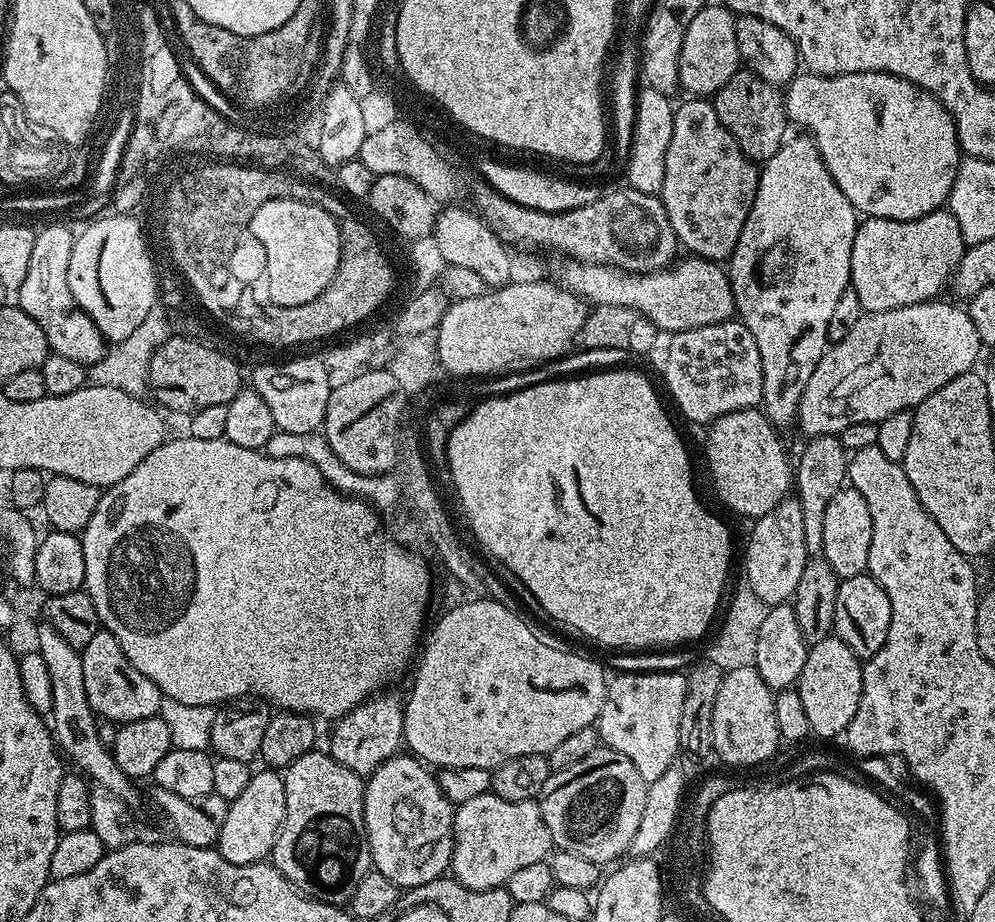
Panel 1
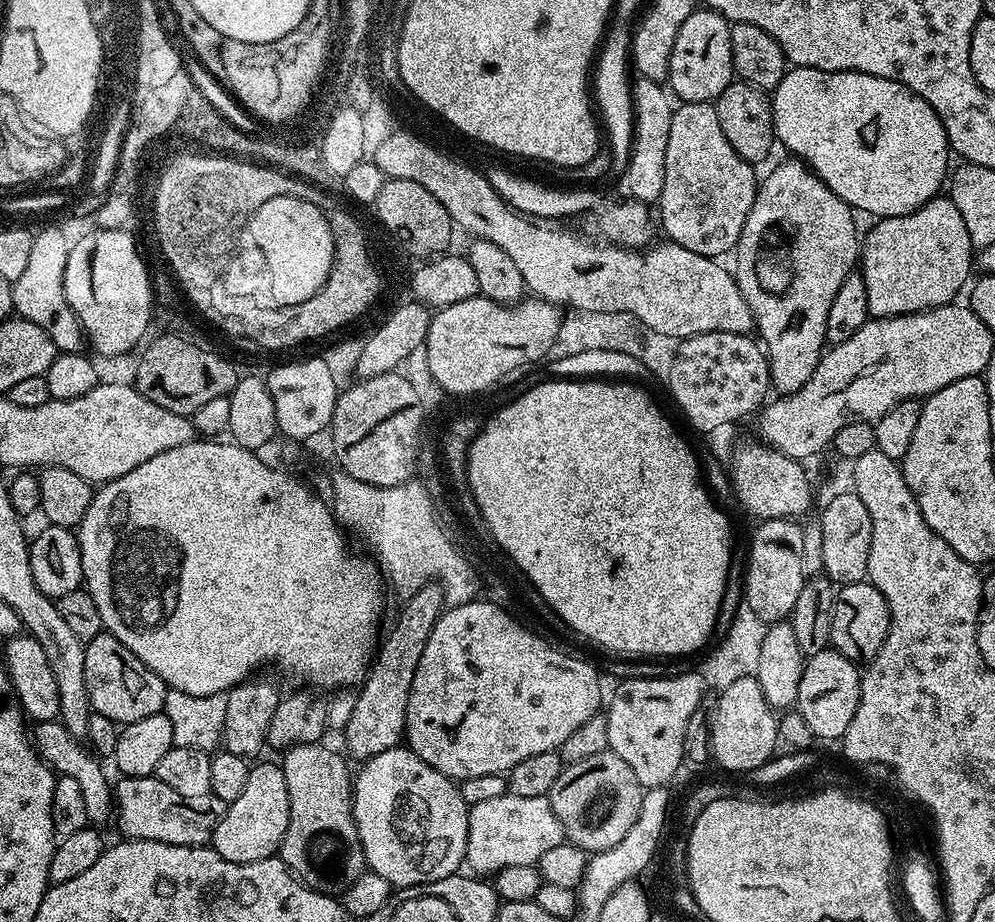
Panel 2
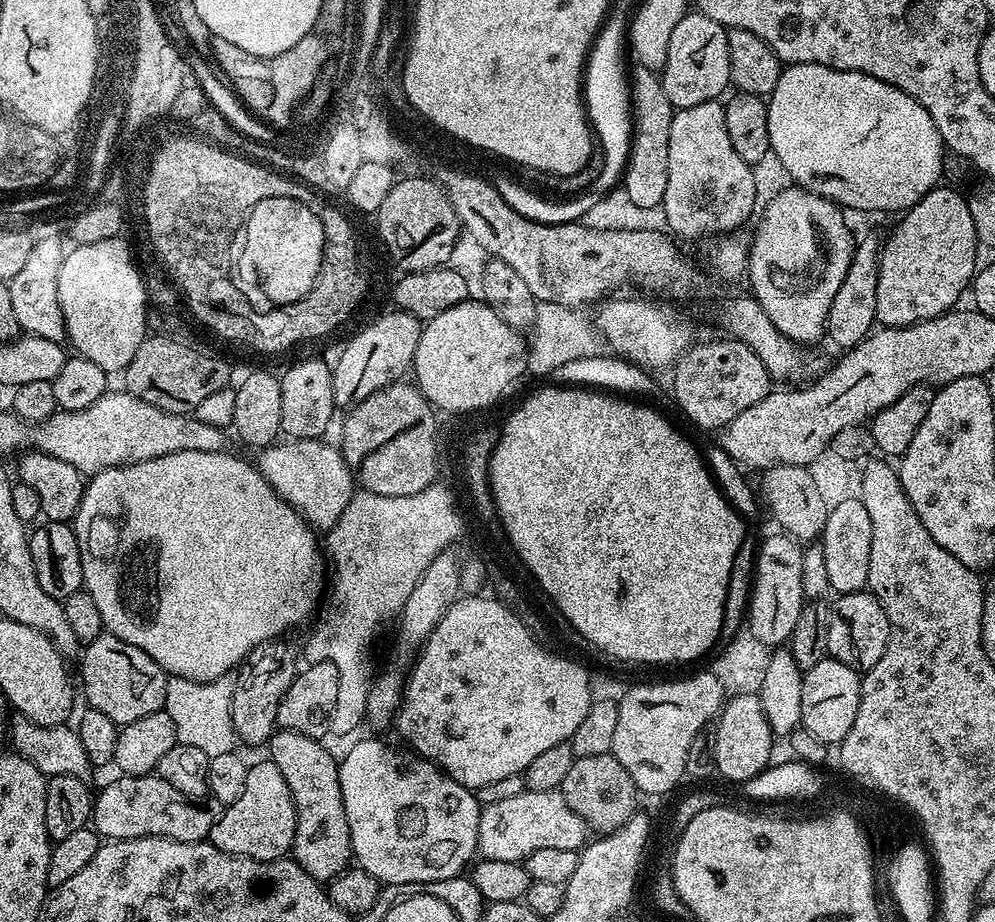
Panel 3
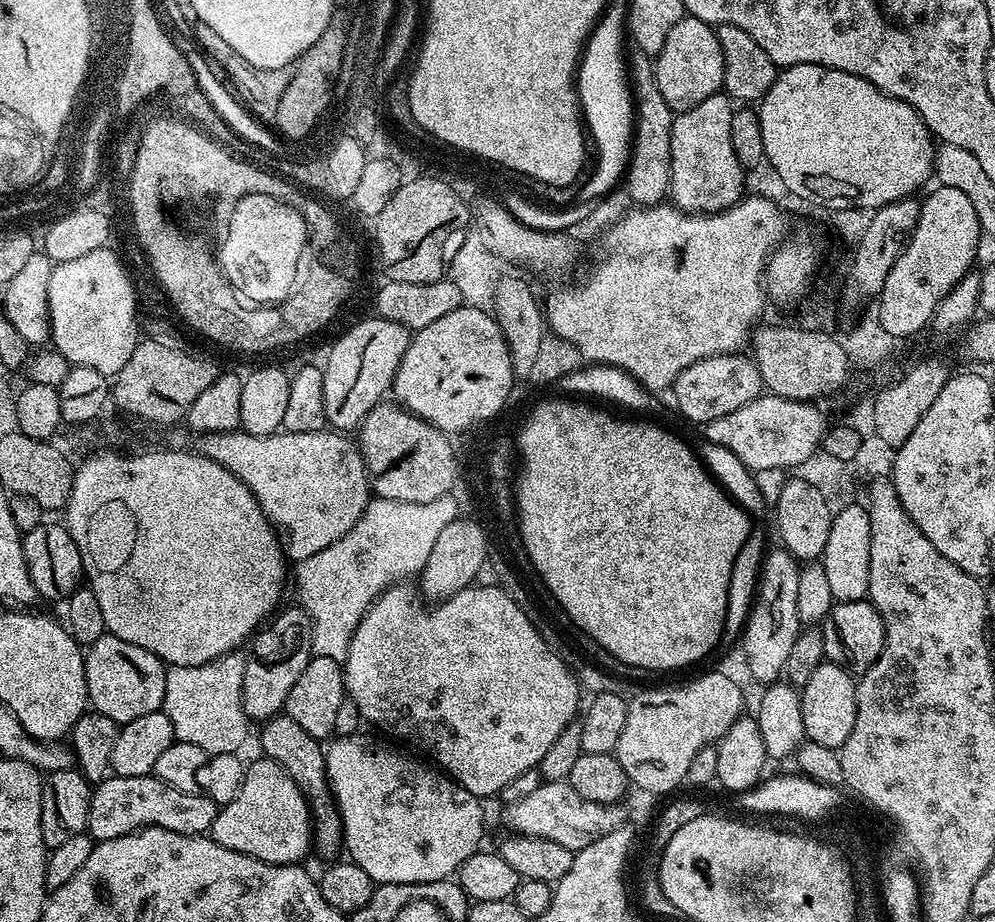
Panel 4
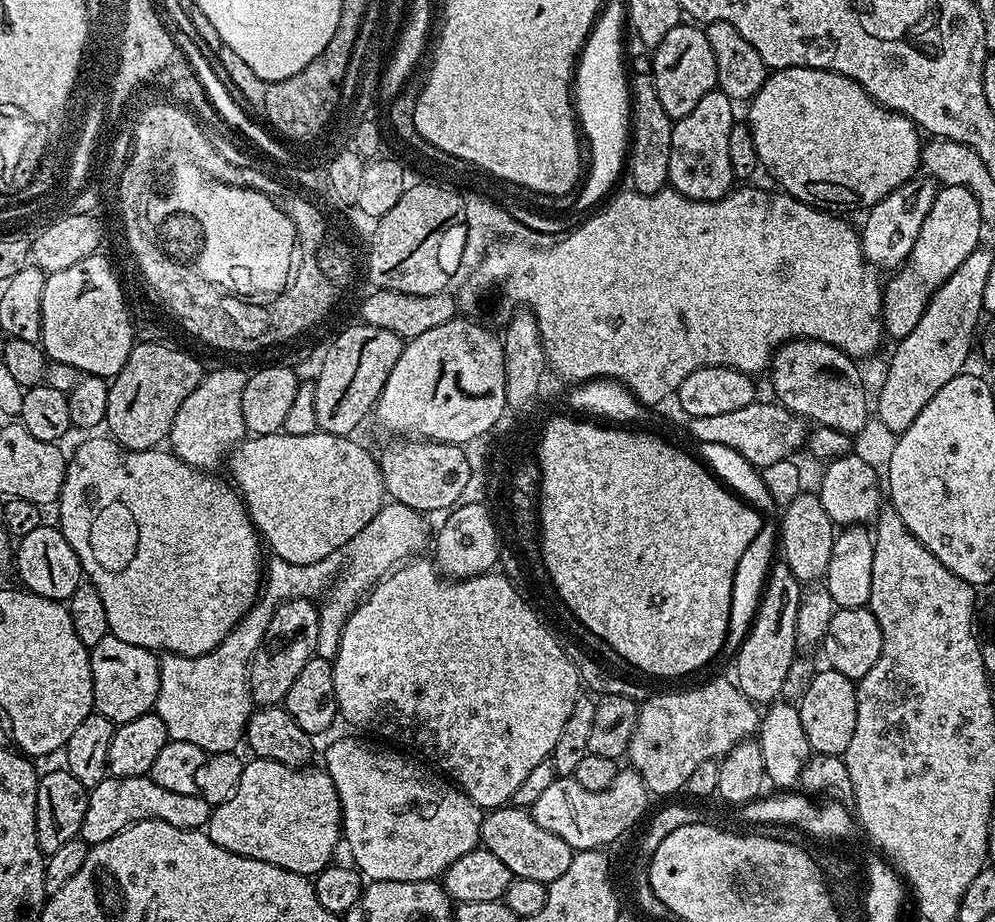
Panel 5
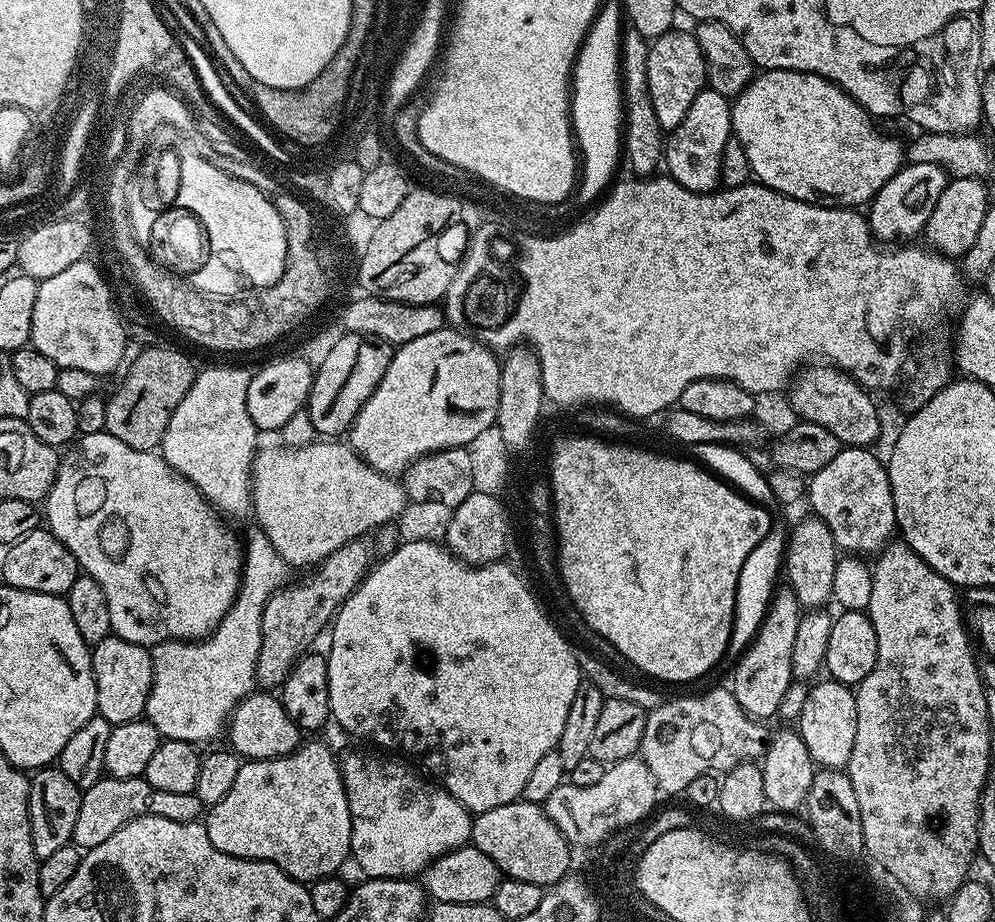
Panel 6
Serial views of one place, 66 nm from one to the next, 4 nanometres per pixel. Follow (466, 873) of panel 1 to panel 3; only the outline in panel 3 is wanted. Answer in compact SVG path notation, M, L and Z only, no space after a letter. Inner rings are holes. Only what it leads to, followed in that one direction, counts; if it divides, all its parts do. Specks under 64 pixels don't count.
M525 790L514 798L485 804L478 822L479 855L485 860L523 862L534 850L583 849L590 840L590 825L566 802L563 791L530 792Z

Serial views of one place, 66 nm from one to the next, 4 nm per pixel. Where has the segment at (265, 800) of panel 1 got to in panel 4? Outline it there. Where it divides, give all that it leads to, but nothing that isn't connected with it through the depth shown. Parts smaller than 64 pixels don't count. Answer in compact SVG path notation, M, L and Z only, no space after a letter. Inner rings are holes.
M259 759L245 767L238 798L217 811L210 835L226 846L226 850L238 850L262 862L300 864L312 848L312 814L308 811L308 799L273 760Z

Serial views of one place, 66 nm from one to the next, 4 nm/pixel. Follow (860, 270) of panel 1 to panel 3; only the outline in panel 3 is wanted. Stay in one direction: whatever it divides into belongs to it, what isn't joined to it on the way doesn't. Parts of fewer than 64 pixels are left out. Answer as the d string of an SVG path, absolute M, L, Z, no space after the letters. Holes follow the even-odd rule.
M931 188L919 202L899 217L896 229L883 241L878 266L878 294L876 295L876 319L886 328L905 328L919 320L929 320L953 311L960 295L969 291L972 277L978 271L976 248L978 241L974 230L974 218L970 218L970 206L965 193L952 188Z

